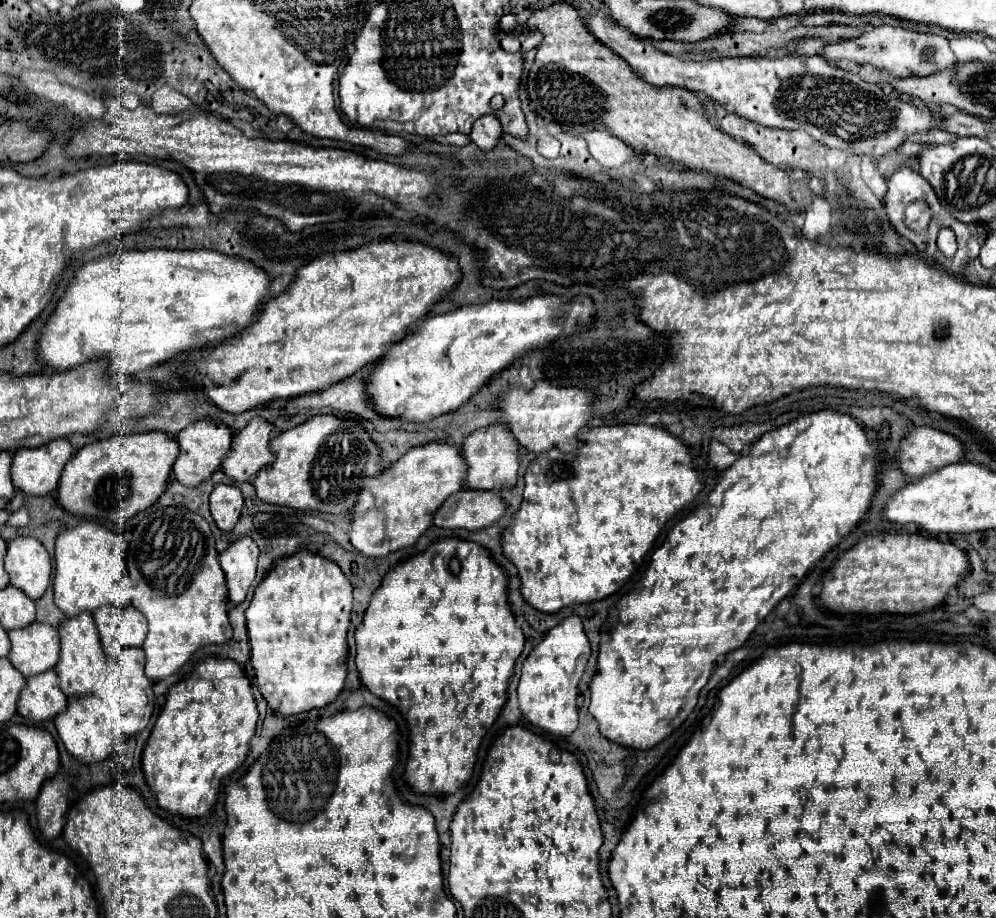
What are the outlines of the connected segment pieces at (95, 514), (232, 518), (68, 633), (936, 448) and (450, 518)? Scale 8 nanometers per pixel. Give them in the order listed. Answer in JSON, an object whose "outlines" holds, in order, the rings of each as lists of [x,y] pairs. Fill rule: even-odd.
{"outlines":[[[[158,430],[96,440],[78,450],[64,468],[58,486],[58,502],[76,516],[126,522],[164,494],[178,454],[176,438]]],[[[216,484],[210,494],[210,512],[220,530],[230,532],[240,518],[244,506],[244,496],[240,488],[232,484]]],[[[80,612],[72,618],[62,620],[58,626],[60,634],[60,658],[56,664],[56,672],[60,676],[60,688],[66,696],[76,696],[76,694],[90,694],[94,692],[94,684],[100,678],[100,674],[108,668],[108,658],[104,656],[104,650],[100,648],[100,638],[92,620],[90,612]]],[[[912,428],[900,444],[900,468],[908,480],[918,480],[936,468],[964,462],[966,446],[950,432],[938,428]]],[[[460,490],[450,496],[434,514],[434,524],[440,528],[482,530],[496,524],[508,510],[508,504],[496,492]]]]}

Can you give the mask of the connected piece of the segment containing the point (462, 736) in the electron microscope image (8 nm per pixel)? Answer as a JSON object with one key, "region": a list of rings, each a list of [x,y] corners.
{"region":[[[440,538],[440,540],[432,542],[424,552],[420,552],[420,554],[400,562],[398,566],[394,566],[384,576],[382,584],[372,594],[372,600],[370,600],[368,610],[364,612],[362,624],[354,632],[354,638],[356,638],[356,668],[360,672],[362,684],[374,696],[394,704],[408,722],[408,728],[410,728],[410,758],[408,758],[404,778],[414,788],[414,792],[418,792],[418,794],[454,794],[468,782],[468,778],[472,774],[472,768],[474,768],[474,762],[476,762],[476,750],[480,746],[480,740],[486,734],[486,730],[494,724],[494,720],[498,718],[498,714],[500,714],[500,710],[506,702],[508,680],[512,676],[516,658],[520,656],[520,652],[524,648],[524,632],[516,624],[514,614],[512,614],[506,598],[508,598],[508,574],[502,566],[498,566],[492,560],[490,552],[484,546],[480,546],[476,542],[460,540],[460,538]]]}

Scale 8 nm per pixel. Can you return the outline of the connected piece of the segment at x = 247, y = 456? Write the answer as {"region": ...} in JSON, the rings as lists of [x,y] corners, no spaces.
{"region":[[[254,418],[244,430],[234,434],[232,454],[222,462],[222,470],[236,482],[246,482],[256,476],[256,472],[276,460],[270,450],[270,436],[274,424],[264,418]]]}

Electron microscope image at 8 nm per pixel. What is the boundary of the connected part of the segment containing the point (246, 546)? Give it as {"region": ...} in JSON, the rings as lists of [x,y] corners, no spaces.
{"region":[[[240,536],[220,554],[220,566],[226,574],[228,582],[228,598],[234,604],[246,600],[246,594],[256,576],[256,560],[258,560],[258,546],[250,536]]]}

